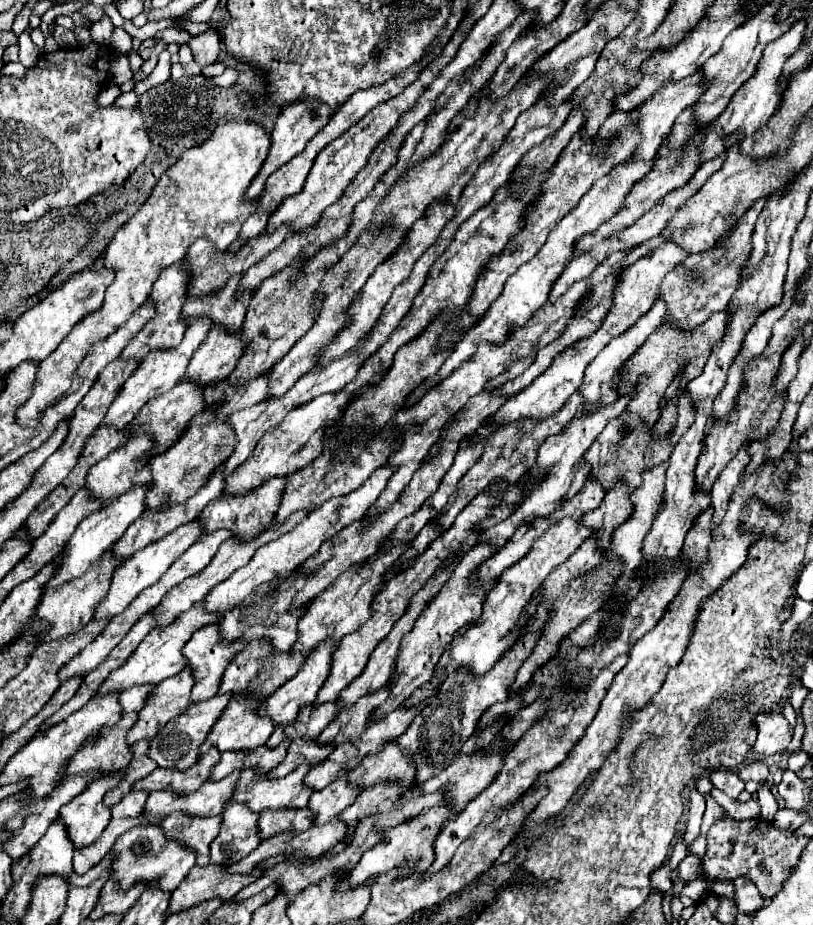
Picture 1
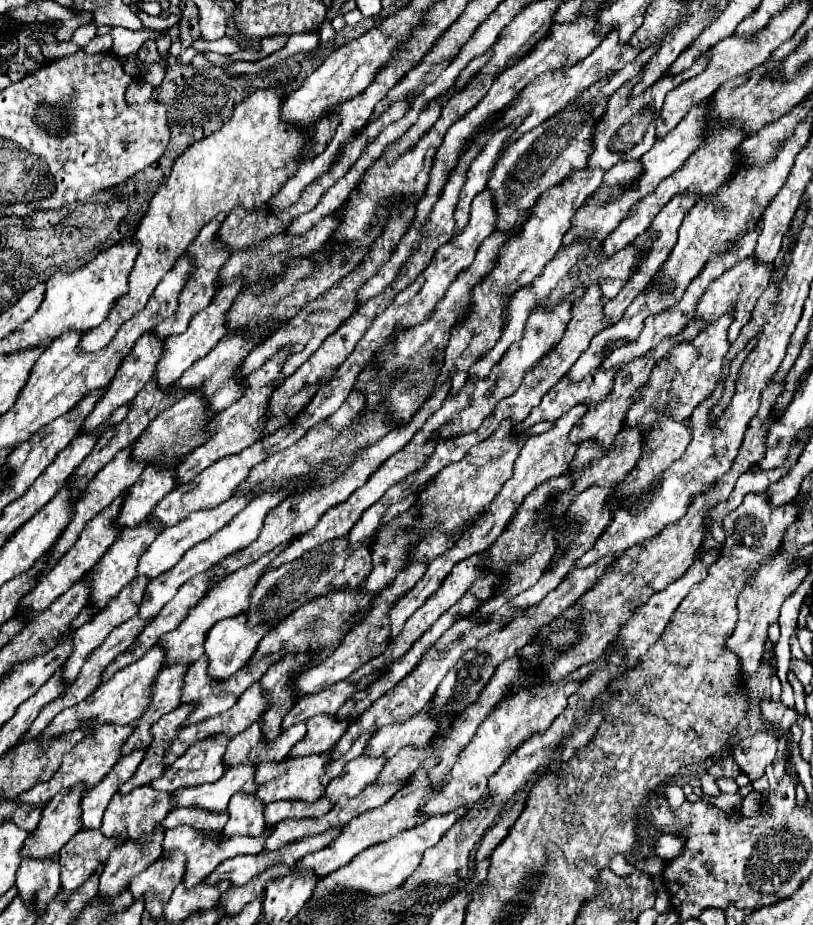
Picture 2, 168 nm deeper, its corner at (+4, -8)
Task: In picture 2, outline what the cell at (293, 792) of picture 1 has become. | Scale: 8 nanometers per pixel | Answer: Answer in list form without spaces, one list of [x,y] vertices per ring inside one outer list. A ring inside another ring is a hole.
[[[375,732],[371,734],[361,734],[357,738],[357,742],[353,742],[353,746],[349,748],[349,752],[345,752],[343,756],[339,756],[337,760],[331,758],[331,752],[319,754],[319,756],[303,756],[303,758],[285,758],[281,762],[263,762],[257,764],[257,774],[255,774],[255,784],[257,784],[257,796],[263,800],[263,804],[275,802],[275,800],[305,800],[305,802],[315,802],[319,796],[323,796],[327,784],[337,778],[341,774],[341,768],[355,760],[357,756],[363,754],[363,748],[367,748],[367,740],[371,740],[371,736],[375,736]]]

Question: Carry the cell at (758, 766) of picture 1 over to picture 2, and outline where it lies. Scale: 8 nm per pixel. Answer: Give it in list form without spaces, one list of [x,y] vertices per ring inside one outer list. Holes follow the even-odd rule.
[[[771,728],[759,730],[753,736],[739,740],[733,748],[733,758],[751,780],[757,780],[765,772],[765,766],[775,760],[775,754],[777,754],[777,736],[775,730]]]

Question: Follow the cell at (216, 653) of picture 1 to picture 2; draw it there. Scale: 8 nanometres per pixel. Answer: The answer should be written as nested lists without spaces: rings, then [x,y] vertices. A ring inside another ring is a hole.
[[[239,614],[215,624],[205,642],[209,674],[217,680],[233,676],[251,660],[259,640],[271,630],[271,626],[273,624],[259,624],[249,628],[247,614]]]

